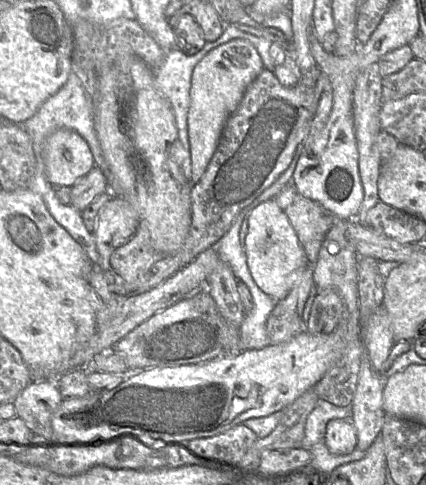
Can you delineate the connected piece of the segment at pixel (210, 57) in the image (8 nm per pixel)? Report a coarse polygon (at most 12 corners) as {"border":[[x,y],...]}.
{"border":[[237,38],[210,51],[191,78],[192,183],[227,118],[265,69]]}

